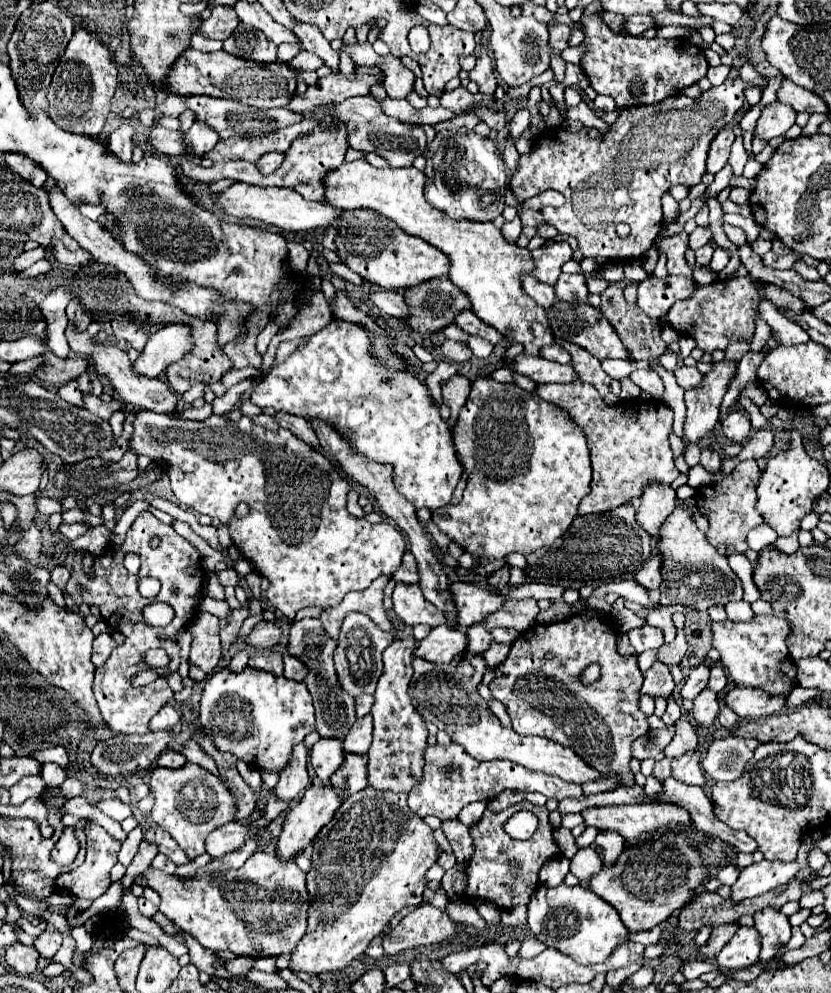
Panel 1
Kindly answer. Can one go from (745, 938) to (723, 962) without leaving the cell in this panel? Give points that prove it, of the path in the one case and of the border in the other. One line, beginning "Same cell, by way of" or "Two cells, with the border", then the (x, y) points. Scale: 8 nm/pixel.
Same cell, by way of (723, 960)

